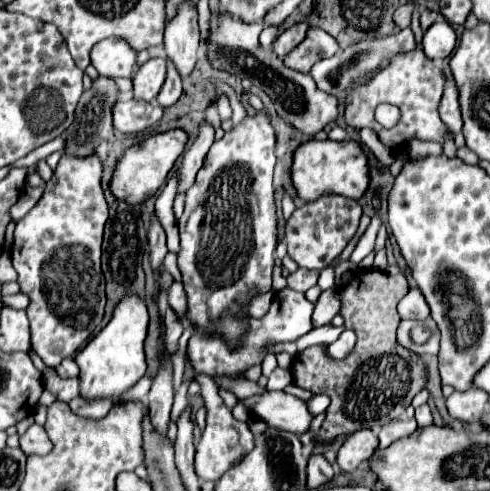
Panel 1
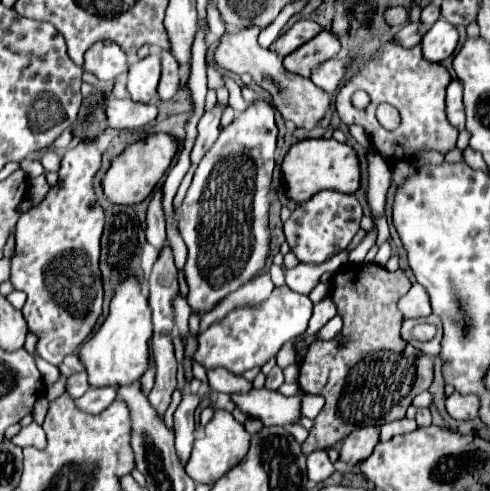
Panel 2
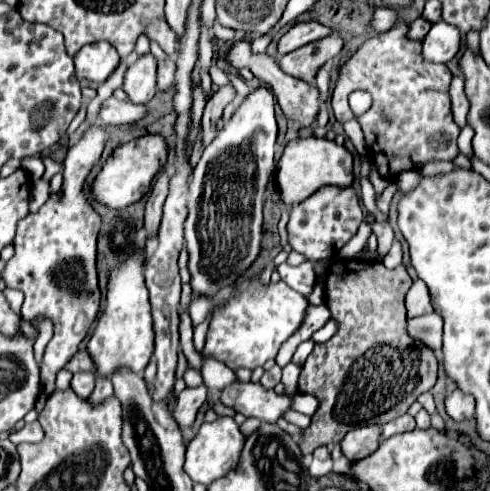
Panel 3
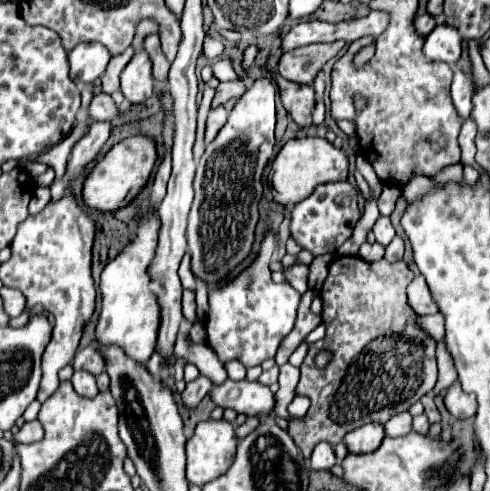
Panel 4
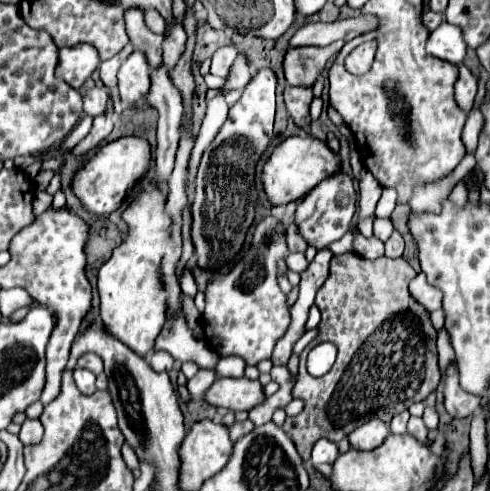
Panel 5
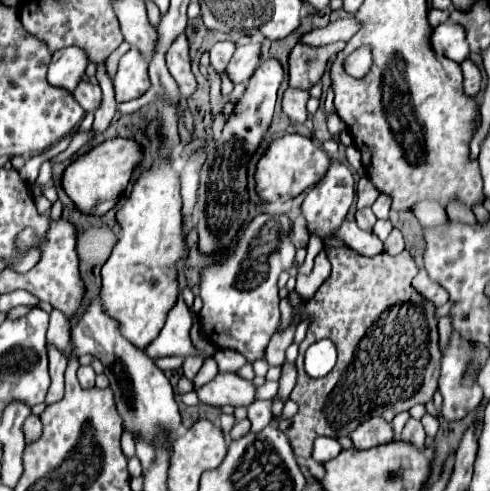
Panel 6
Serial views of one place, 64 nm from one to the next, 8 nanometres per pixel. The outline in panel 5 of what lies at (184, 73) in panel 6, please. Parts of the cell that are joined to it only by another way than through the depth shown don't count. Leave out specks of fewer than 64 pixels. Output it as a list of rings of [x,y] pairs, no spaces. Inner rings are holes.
[[[174,26],[168,40],[164,42],[164,64],[166,68],[174,68],[178,64],[178,60],[184,54],[184,46],[186,46],[186,32],[180,26]]]

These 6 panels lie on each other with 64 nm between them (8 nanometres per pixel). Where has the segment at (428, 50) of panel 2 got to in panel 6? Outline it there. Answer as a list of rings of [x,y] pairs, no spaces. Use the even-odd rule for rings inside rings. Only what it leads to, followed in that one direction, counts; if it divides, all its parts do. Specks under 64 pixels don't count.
[[[454,22],[440,24],[438,28],[434,28],[432,48],[438,54],[444,54],[446,58],[450,58],[454,62],[464,62],[470,56],[466,28],[462,24],[454,24]]]

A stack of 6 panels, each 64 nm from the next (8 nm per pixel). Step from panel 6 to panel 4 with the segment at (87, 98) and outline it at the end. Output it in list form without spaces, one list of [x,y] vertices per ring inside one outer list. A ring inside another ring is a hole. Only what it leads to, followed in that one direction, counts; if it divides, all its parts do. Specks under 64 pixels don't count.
[[[104,92],[94,94],[90,100],[90,106],[88,106],[88,114],[92,120],[112,120],[116,114],[114,100]]]

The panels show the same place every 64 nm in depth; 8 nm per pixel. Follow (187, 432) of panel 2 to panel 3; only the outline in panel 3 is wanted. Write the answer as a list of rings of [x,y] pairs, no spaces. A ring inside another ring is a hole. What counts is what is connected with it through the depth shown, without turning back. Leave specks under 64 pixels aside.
[[[200,384],[200,386],[196,386],[196,388],[186,386],[186,388],[178,394],[178,402],[176,402],[176,408],[174,408],[174,416],[176,416],[176,420],[178,420],[178,424],[180,424],[182,428],[188,428],[188,426],[194,422],[198,408],[200,408],[200,406],[204,404],[204,400],[206,400],[206,392],[208,392],[208,388],[206,388],[204,384]]]

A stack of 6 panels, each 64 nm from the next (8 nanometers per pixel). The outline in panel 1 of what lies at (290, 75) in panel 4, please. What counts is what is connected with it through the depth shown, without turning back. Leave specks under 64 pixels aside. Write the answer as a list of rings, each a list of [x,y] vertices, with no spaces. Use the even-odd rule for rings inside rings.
[[[310,28],[308,30],[308,36],[304,38],[302,44],[298,44],[286,58],[284,58],[284,64],[292,70],[298,70],[298,72],[304,72],[308,74],[310,68],[324,60],[324,58],[330,58],[338,52],[338,42],[324,30],[320,28]]]

